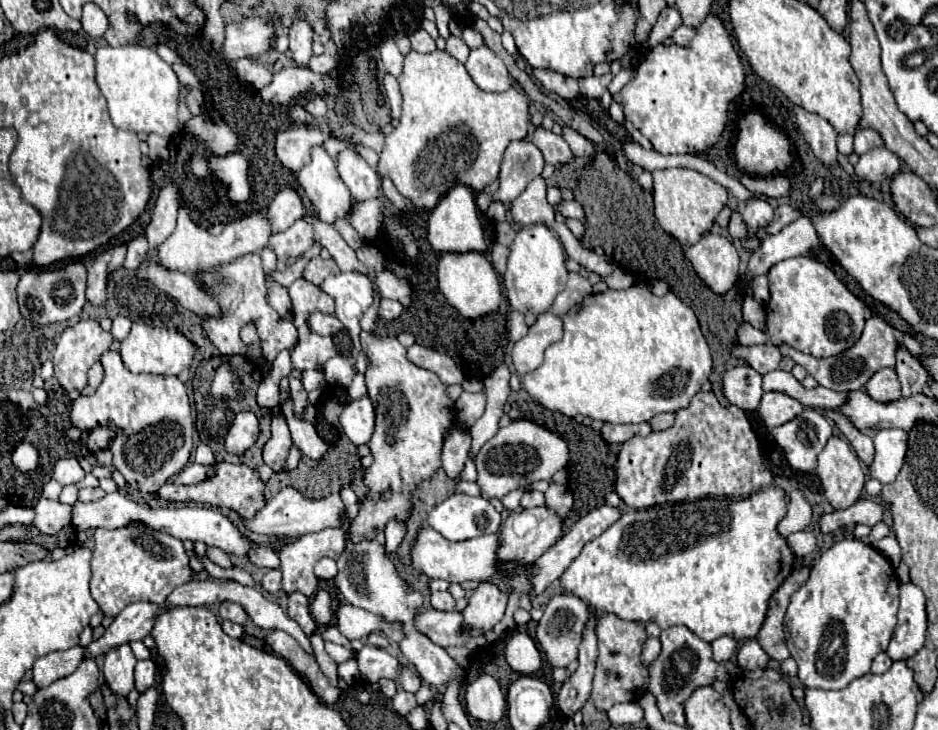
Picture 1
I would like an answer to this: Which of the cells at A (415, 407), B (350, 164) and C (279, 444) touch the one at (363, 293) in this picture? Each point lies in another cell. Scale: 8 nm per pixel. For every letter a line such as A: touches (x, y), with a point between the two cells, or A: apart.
A: touches (358, 337)
B: apart
C: apart

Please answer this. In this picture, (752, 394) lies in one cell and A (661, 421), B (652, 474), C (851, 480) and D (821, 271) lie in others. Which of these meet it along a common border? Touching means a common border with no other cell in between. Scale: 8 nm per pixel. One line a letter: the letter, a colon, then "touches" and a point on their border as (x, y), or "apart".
A: apart
B: touches (737, 406)
C: apart
D: touches (753, 369)

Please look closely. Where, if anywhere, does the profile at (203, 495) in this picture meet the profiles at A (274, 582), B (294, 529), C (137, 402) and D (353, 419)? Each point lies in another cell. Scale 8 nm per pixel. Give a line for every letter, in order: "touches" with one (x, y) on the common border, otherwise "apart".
A: apart
B: touches (254, 514)
C: touches (162, 485)
D: apart

